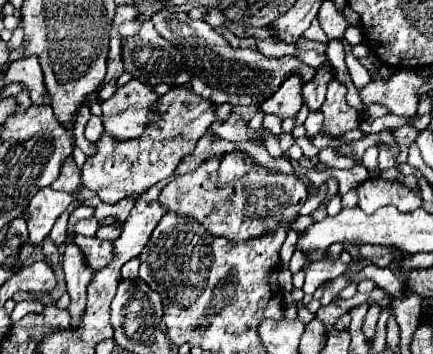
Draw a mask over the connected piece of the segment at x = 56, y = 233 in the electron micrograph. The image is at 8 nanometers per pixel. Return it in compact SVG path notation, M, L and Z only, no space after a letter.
M76 199L69 205L67 210L63 212L59 218L56 220L50 234L49 238L54 242L55 245L60 245L67 240L67 224L70 214L82 205L83 199Z

